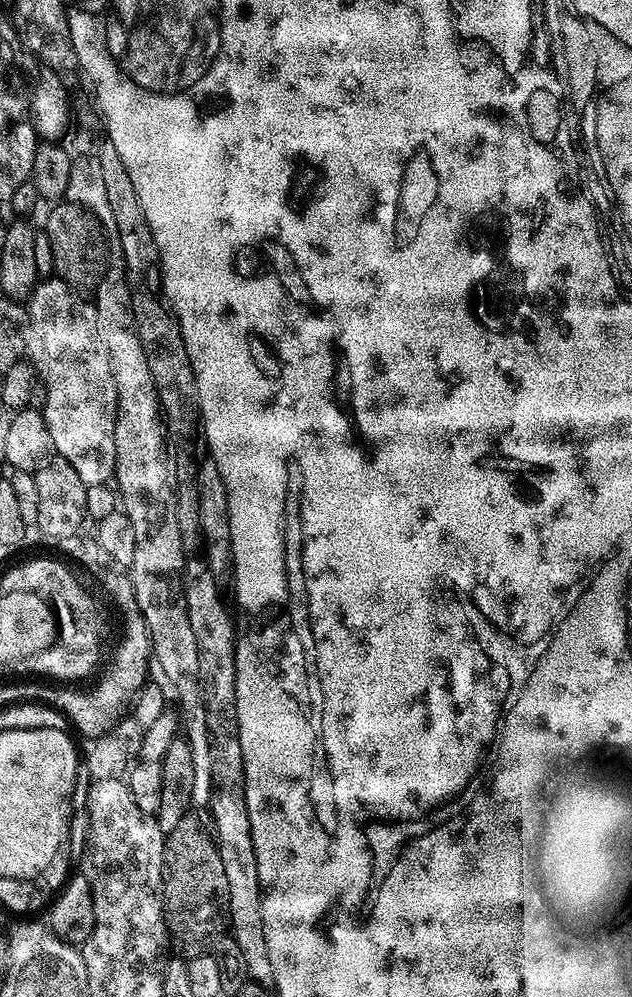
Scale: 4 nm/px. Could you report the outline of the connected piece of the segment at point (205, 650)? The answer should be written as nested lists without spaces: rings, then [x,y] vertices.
[[[211,575],[196,580],[182,598],[188,607],[190,630],[198,642],[198,670],[200,685],[204,691],[206,726],[210,742],[210,770],[212,771],[212,796],[207,809],[212,812],[214,838],[220,853],[226,885],[226,912],[230,917],[230,932],[234,947],[248,967],[247,975],[256,980],[272,979],[272,967],[266,946],[266,934],[262,926],[262,898],[258,864],[254,854],[254,838],[250,830],[250,810],[246,806],[244,789],[244,763],[242,742],[238,738],[236,717],[236,634],[234,618],[226,612],[220,588]]]

